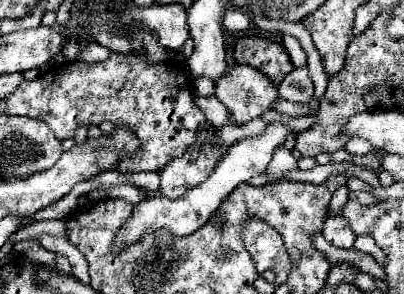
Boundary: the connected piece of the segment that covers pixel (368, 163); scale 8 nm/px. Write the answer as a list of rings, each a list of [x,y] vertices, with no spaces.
[[[383,151],[369,153],[369,155],[365,155],[365,157],[359,157],[359,155],[355,155],[355,157],[353,157],[349,163],[357,165],[357,167],[361,167],[361,169],[369,169],[371,173],[379,175],[379,173],[383,171],[383,167],[381,167],[381,155],[383,155]]]

